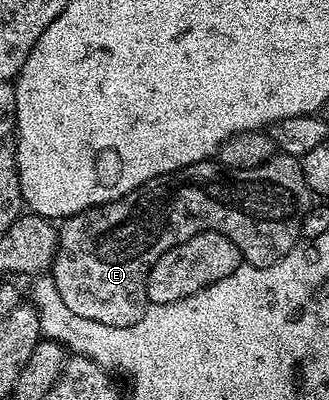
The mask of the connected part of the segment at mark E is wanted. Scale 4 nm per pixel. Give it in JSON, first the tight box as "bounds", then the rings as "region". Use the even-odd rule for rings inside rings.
{"bounds":[51,154,311,328],"region":[[[274,154],[270,160],[266,160],[264,164],[251,170],[222,168],[220,163],[214,162],[212,159],[200,160],[199,163],[181,168],[177,172],[166,172],[163,176],[148,180],[143,186],[139,186],[131,194],[122,196],[119,200],[101,204],[98,208],[90,208],[88,212],[80,212],[77,216],[68,217],[59,228],[57,256],[53,259],[51,275],[59,290],[59,296],[63,298],[63,302],[67,302],[67,307],[74,314],[79,314],[79,318],[91,318],[91,322],[103,322],[103,326],[115,326],[116,328],[131,326],[135,322],[139,322],[139,318],[143,318],[146,308],[150,305],[147,298],[147,274],[164,252],[171,250],[179,242],[187,242],[187,238],[200,232],[218,232],[231,238],[231,242],[235,242],[235,246],[241,251],[244,263],[254,264],[256,268],[266,268],[283,259],[292,248],[298,247],[299,241],[302,239],[301,227],[304,216],[308,214],[311,207],[309,199],[311,199],[311,193],[301,169],[301,160],[298,157]]]}

